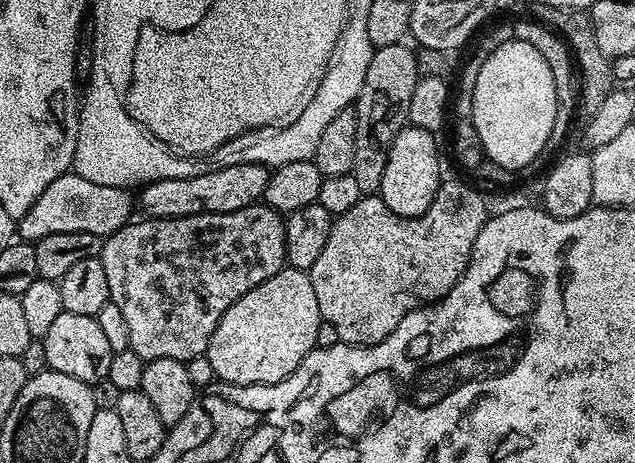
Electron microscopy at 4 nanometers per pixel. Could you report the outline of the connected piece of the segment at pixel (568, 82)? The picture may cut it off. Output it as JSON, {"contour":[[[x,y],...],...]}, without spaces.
{"contour":[[[521,18],[518,22],[505,22],[502,26],[497,26],[494,30],[486,29],[480,35],[481,43],[468,55],[468,59],[472,60],[473,66],[469,67],[469,78],[473,78],[473,70],[479,70],[477,66],[483,68],[481,58],[487,60],[487,56],[491,52],[495,52],[495,48],[499,48],[497,42],[503,44],[506,40],[516,40],[531,44],[531,48],[536,48],[543,55],[543,60],[547,60],[547,68],[551,68],[551,80],[555,80],[555,96],[557,97],[557,115],[555,116],[555,128],[551,128],[551,136],[547,136],[547,144],[545,145],[545,154],[551,156],[556,155],[561,145],[565,142],[565,137],[569,134],[569,121],[573,118],[573,109],[579,106],[579,86],[575,81],[575,59],[565,41],[556,30],[550,28],[546,23],[540,20],[532,20]]]}

